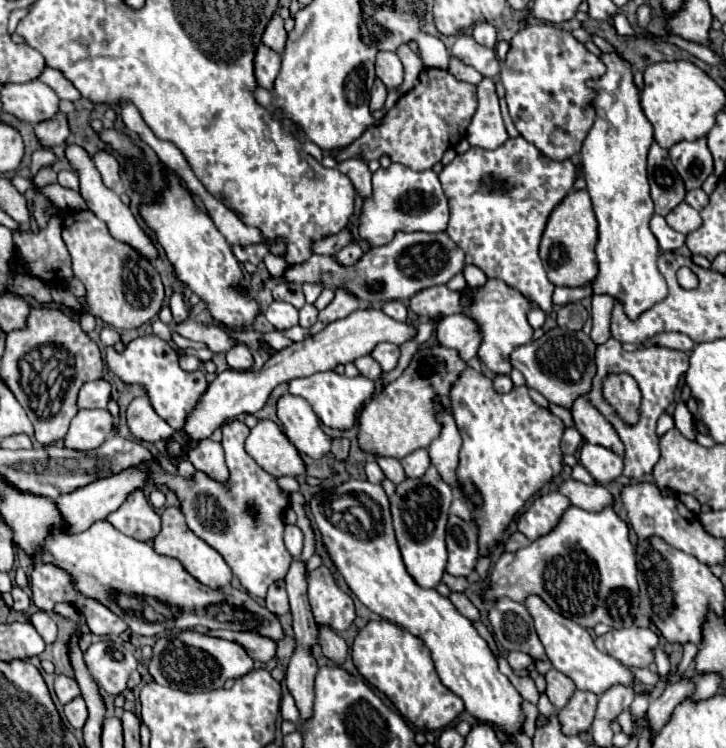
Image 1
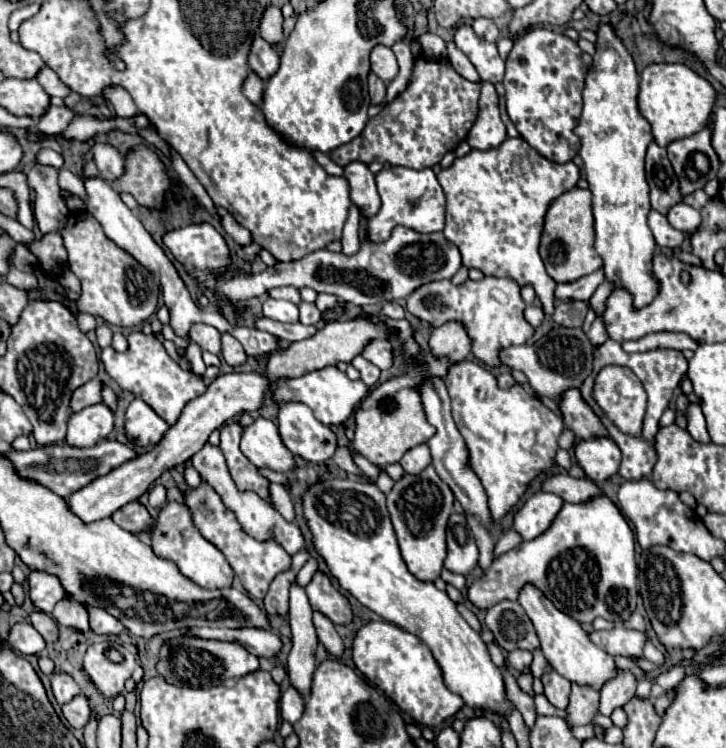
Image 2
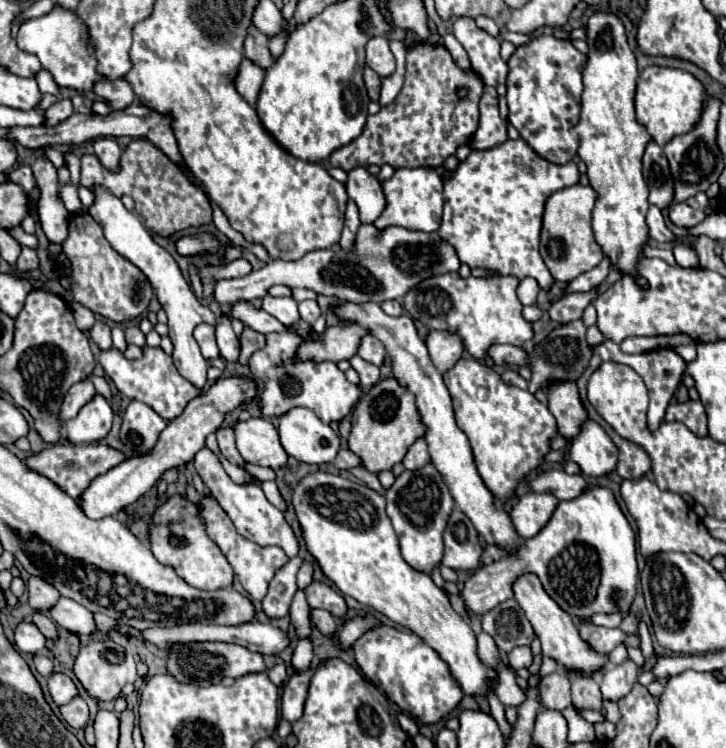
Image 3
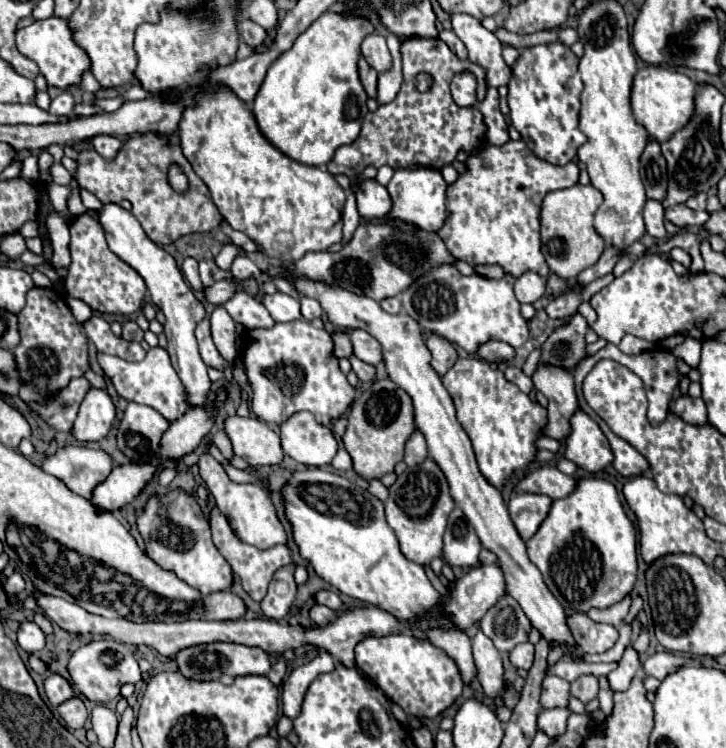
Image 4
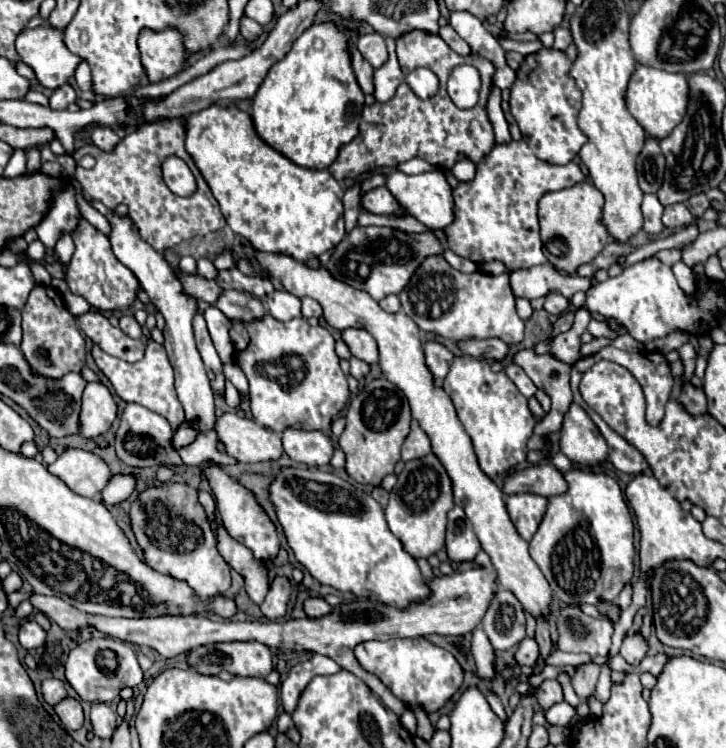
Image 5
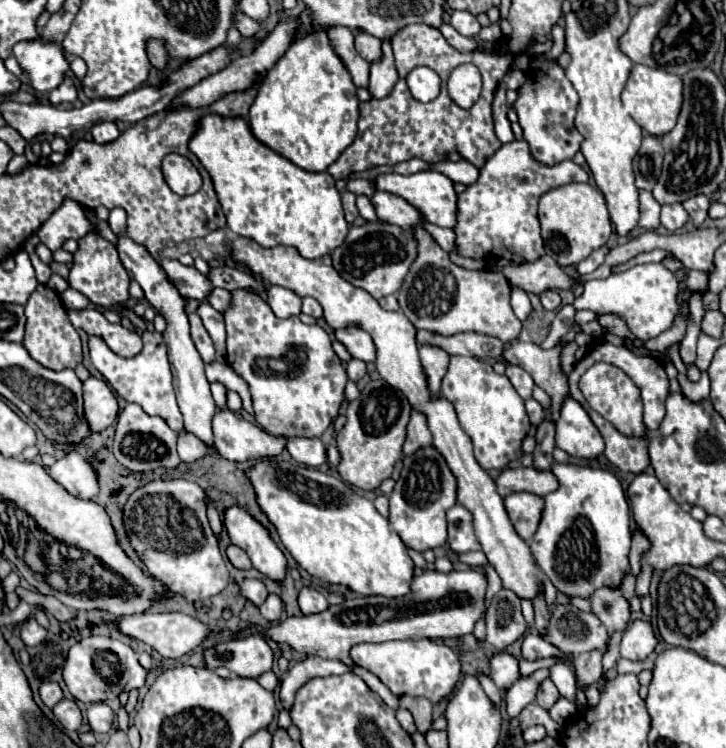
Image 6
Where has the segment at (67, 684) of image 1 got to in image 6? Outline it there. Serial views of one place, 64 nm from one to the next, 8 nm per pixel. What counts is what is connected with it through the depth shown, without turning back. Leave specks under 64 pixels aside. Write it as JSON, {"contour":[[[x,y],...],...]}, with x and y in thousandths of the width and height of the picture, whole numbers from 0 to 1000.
{"contour":[[[58,912],[58,917],[55,917],[55,933],[58,933],[58,939],[66,947],[77,944],[88,933],[83,914],[77,914],[77,912]]]}

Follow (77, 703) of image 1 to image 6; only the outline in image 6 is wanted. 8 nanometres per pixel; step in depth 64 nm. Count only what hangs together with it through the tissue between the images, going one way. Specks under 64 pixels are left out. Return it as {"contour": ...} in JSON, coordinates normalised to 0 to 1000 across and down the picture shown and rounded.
{"contour":[[[83,936],[74,944],[74,957],[91,976],[107,976],[113,971],[113,952],[102,936]]]}

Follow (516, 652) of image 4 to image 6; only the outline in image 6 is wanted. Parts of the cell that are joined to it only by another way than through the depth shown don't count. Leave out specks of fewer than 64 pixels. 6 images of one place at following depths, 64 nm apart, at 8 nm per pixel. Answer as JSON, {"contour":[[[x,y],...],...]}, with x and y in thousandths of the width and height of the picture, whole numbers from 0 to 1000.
{"contour":[[[741,848],[722,850],[722,858],[719,858],[719,880],[722,882],[741,882],[741,880],[755,880],[755,877],[769,877],[769,874],[777,877],[777,872],[771,872],[769,866],[755,861]]]}

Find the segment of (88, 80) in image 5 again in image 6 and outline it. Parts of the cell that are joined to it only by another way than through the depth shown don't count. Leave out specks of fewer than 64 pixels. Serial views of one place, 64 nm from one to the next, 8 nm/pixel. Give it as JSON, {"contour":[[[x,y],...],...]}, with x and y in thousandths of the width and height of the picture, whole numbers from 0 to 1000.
{"contour":[[[91,72],[91,78],[96,80],[96,91],[99,91],[102,102],[105,102],[107,107],[116,107],[116,102],[118,102],[118,86],[116,86],[116,80],[110,80],[110,78],[99,75],[99,72]]]}

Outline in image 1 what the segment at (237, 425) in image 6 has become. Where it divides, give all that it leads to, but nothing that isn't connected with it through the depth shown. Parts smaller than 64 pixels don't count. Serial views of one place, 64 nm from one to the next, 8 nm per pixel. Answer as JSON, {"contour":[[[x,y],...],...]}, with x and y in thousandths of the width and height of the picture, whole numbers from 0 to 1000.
{"contour":[[[358,561],[339,588],[339,604],[361,623],[366,631],[377,636],[413,636],[421,623],[408,602],[408,596],[397,588],[388,570],[375,561]]]}

